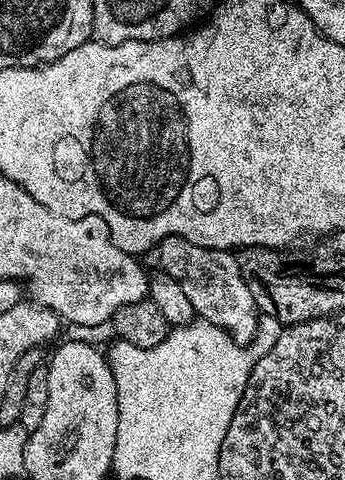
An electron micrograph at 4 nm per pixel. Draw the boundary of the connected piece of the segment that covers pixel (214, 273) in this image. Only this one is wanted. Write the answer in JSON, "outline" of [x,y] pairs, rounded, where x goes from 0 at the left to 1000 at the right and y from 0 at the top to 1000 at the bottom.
{"outline":[[[487,492],[458,510],[461,525],[461,556],[528,596],[577,665],[655,685],[696,717],[713,721],[730,713],[754,654],[675,523],[577,517],[525,492]]]}

